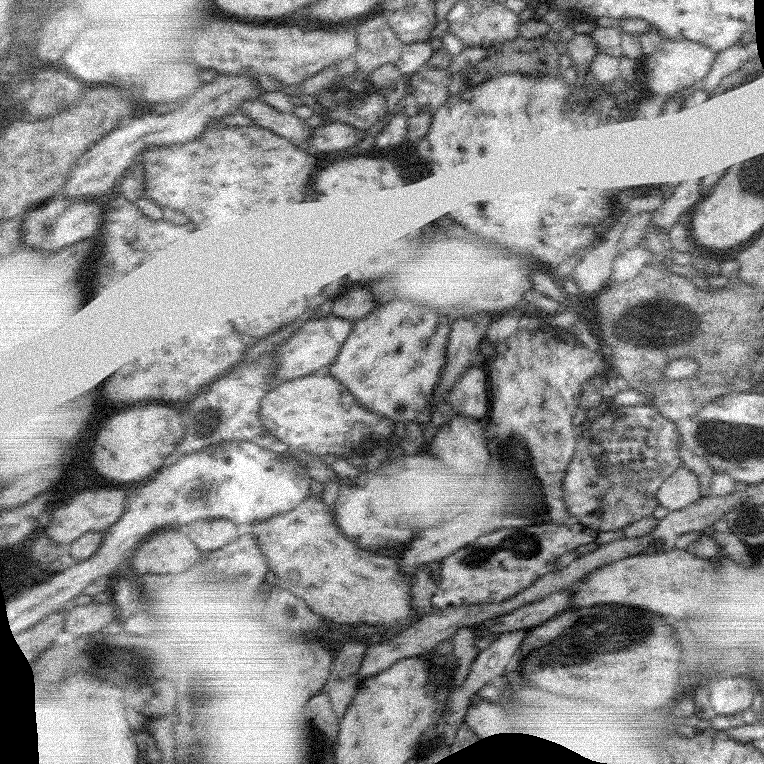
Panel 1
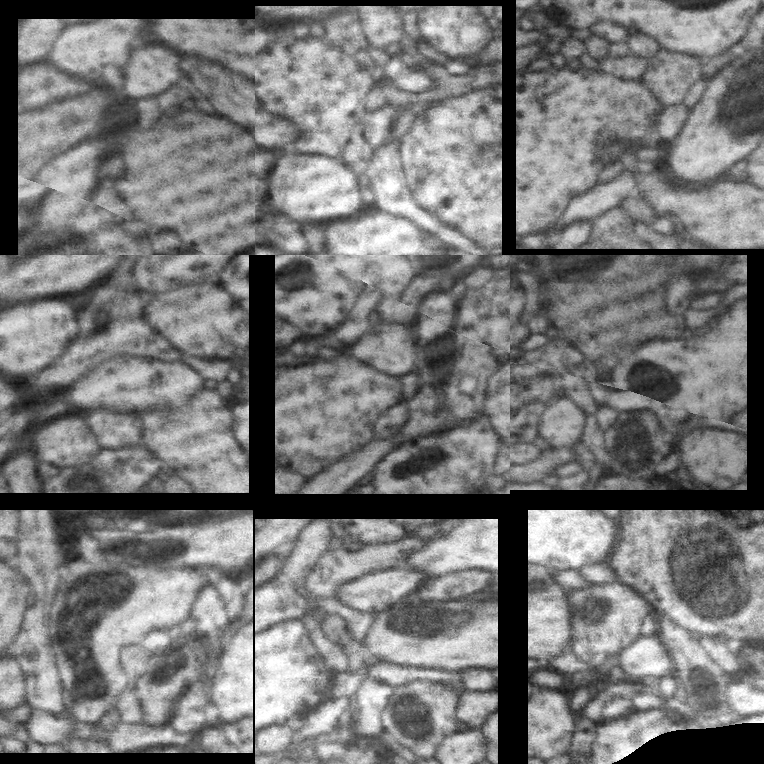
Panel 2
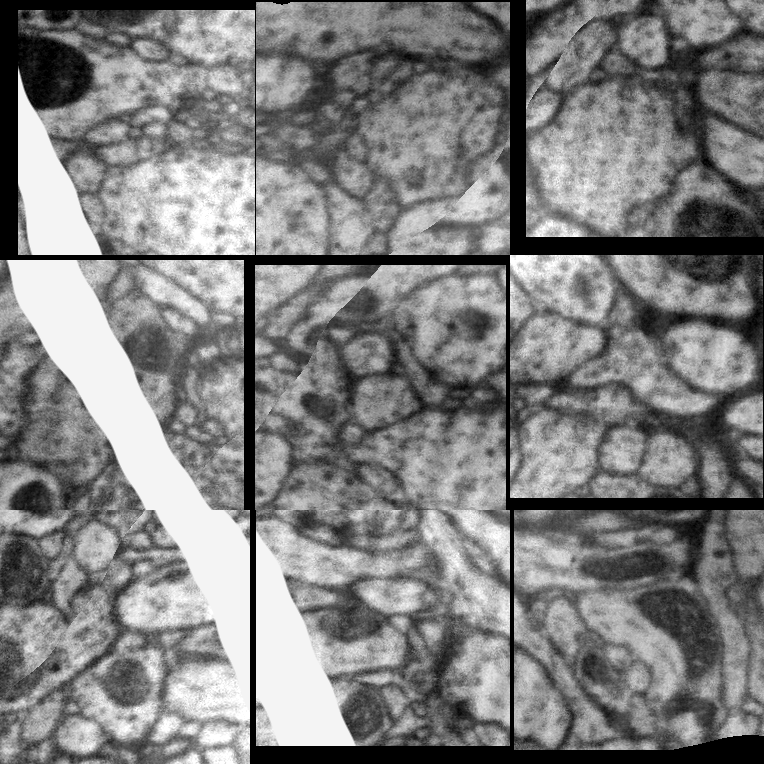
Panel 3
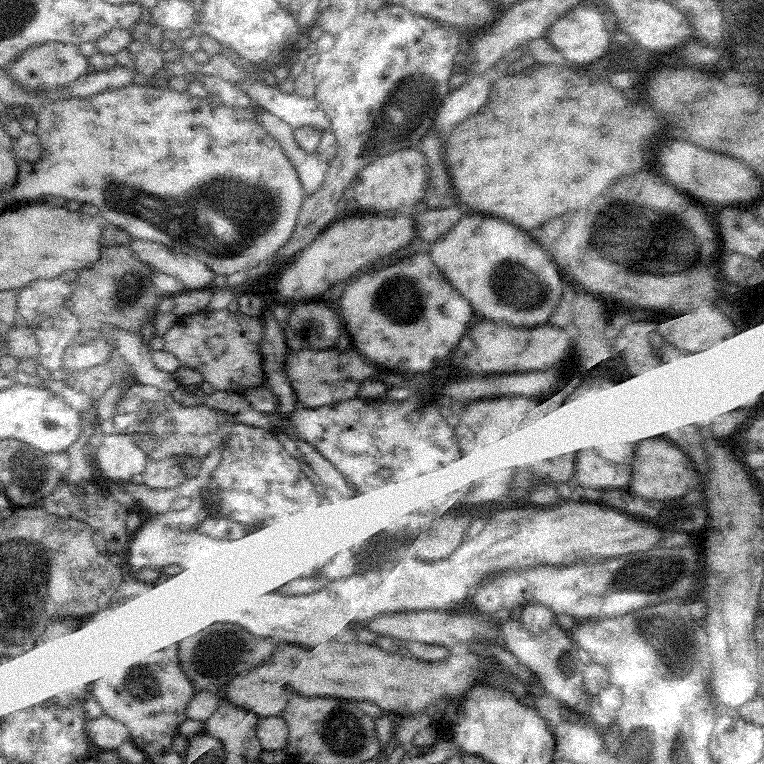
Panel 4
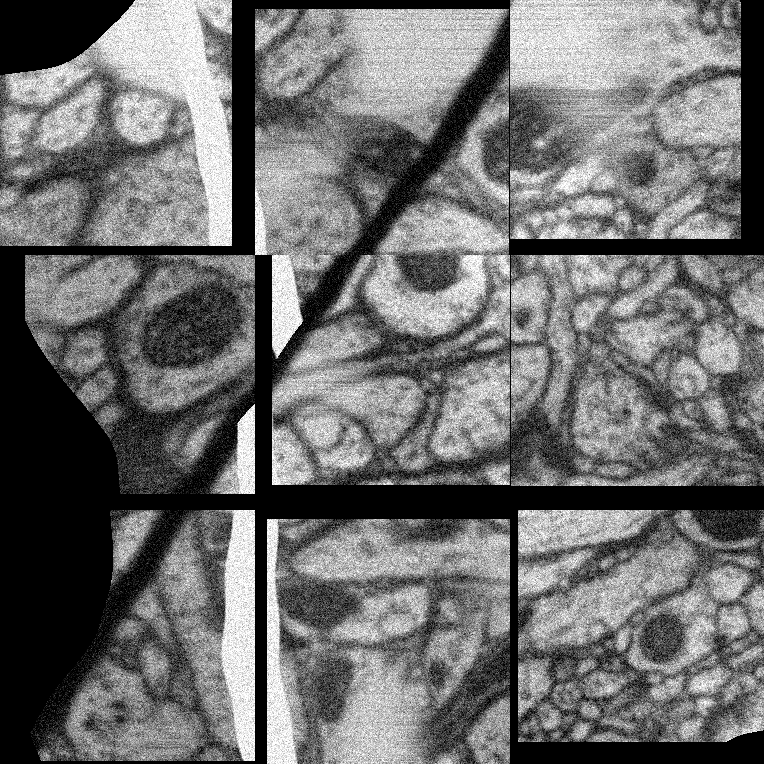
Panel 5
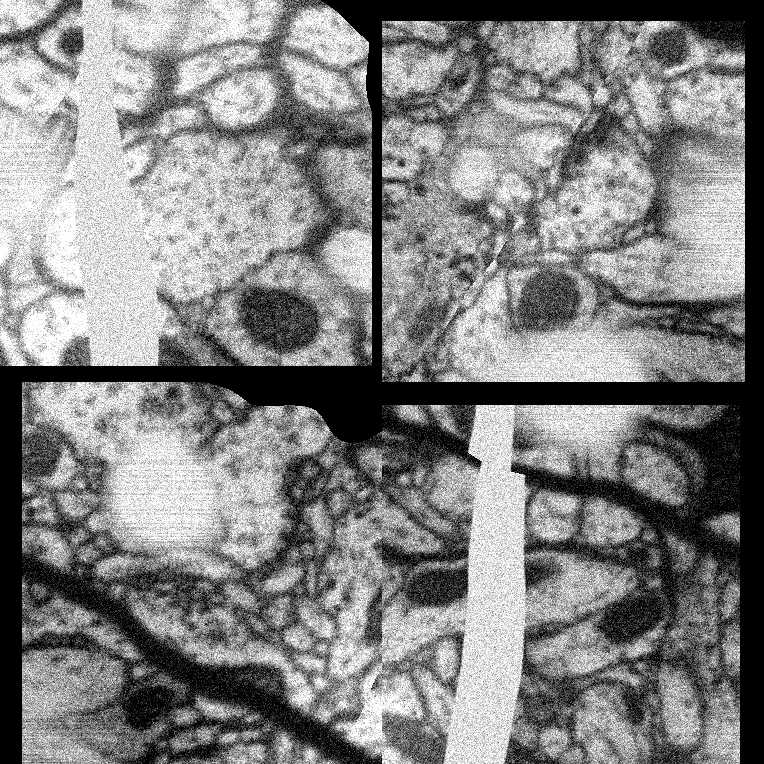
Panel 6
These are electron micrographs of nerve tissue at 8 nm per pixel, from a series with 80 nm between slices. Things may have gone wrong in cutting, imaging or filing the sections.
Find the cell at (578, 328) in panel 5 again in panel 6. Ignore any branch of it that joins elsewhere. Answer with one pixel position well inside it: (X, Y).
(575, 94)

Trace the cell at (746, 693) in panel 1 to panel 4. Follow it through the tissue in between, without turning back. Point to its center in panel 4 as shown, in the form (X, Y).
(106, 734)

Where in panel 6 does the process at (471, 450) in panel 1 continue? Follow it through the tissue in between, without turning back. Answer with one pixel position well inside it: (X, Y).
(674, 40)

